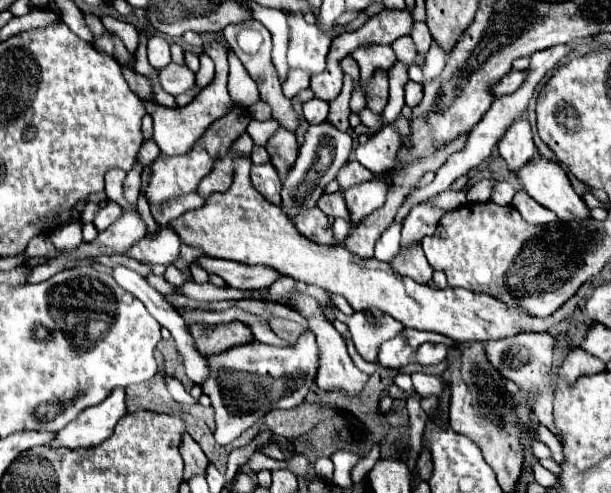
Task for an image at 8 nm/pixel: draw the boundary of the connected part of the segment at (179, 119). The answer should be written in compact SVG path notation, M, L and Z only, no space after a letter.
M211 42L209 48L205 50L205 54L215 62L215 78L209 86L205 86L197 98L185 106L185 108L165 108L159 106L155 102L147 102L143 100L147 114L153 118L153 126L155 126L155 134L153 140L157 142L157 146L161 148L163 154L175 156L175 154L185 154L191 150L191 146L195 144L195 140L199 136L203 136L203 132L209 128L209 124L213 124L215 120L219 120L221 116L225 116L231 108L233 108L233 100L227 92L227 48L221 42Z

